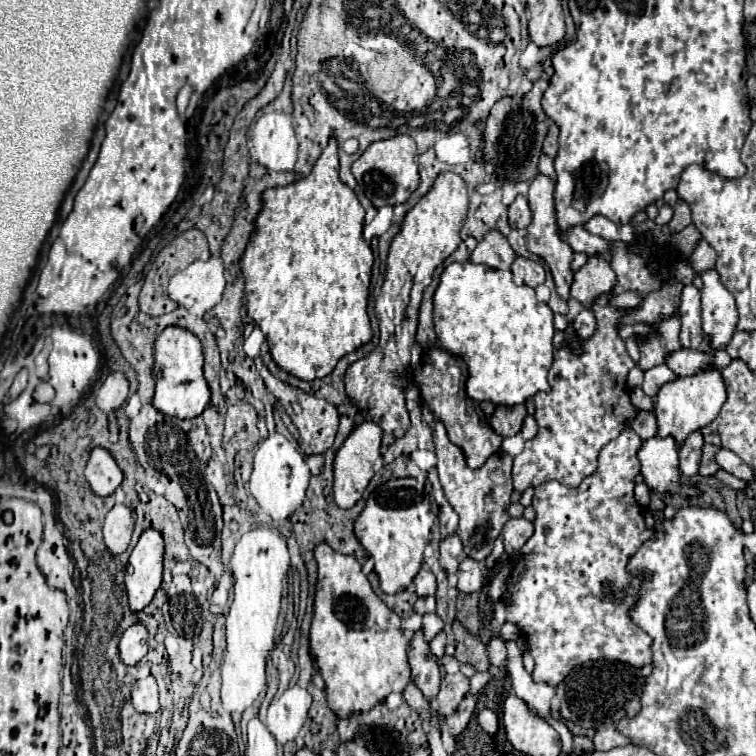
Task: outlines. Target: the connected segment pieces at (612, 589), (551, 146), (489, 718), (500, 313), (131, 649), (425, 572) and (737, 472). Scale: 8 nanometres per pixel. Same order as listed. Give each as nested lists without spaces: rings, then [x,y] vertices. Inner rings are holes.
[[[626,428],[618,438],[614,438],[612,442],[608,442],[602,450],[600,450],[600,464],[598,464],[598,470],[592,474],[592,476],[586,476],[582,480],[580,486],[576,488],[570,488],[570,486],[564,486],[560,482],[544,482],[536,488],[534,492],[534,500],[532,500],[532,506],[536,510],[536,520],[534,520],[534,536],[522,546],[522,556],[516,564],[516,572],[512,570],[512,580],[510,580],[510,588],[508,588],[508,594],[510,594],[510,600],[506,602],[504,598],[498,598],[494,604],[492,604],[492,632],[494,636],[500,636],[500,628],[502,624],[506,622],[512,622],[520,628],[520,634],[536,662],[536,668],[534,668],[534,682],[550,682],[550,684],[560,684],[576,666],[584,664],[584,662],[590,662],[590,660],[622,660],[624,664],[630,664],[634,668],[642,668],[646,664],[650,664],[650,646],[652,646],[652,640],[650,636],[646,636],[646,632],[642,632],[642,628],[638,628],[630,618],[628,618],[628,610],[630,610],[630,604],[634,604],[634,600],[638,598],[638,582],[634,582],[632,576],[628,576],[626,572],[626,564],[628,564],[628,558],[652,536],[652,532],[646,528],[644,524],[644,514],[642,514],[642,508],[638,506],[638,502],[634,500],[634,482],[632,478],[636,478],[640,474],[640,464],[638,464],[638,458],[636,458],[636,452],[640,448],[642,440],[638,438],[638,434],[630,428]],[[600,538],[606,538],[606,544],[600,542]],[[608,538],[616,538],[616,544],[608,544]]]
[[[552,122],[550,124],[550,130],[548,130],[548,136],[544,140],[544,154],[548,154],[550,158],[556,156],[556,150],[558,150],[558,134],[560,134],[560,128]]]
[[[482,710],[478,714],[478,722],[480,722],[480,726],[482,726],[482,730],[486,734],[494,736],[498,732],[498,718],[496,718],[496,714],[492,710]]]
[[[454,262],[454,264],[448,264],[440,276],[440,284],[434,292],[434,326],[436,326],[436,334],[438,334],[438,340],[442,344],[444,350],[448,350],[450,354],[456,354],[456,356],[462,356],[464,362],[468,364],[468,382],[466,382],[466,394],[476,400],[476,402],[482,402],[482,400],[488,400],[496,406],[516,406],[516,404],[524,404],[526,398],[534,396],[536,392],[540,390],[550,390],[546,386],[546,376],[548,376],[548,370],[550,370],[550,364],[552,364],[552,354],[554,354],[554,346],[552,346],[552,338],[554,338],[554,314],[552,310],[548,308],[548,304],[542,304],[542,302],[536,302],[536,294],[530,286],[516,286],[514,280],[512,280],[512,272],[510,270],[494,270],[494,268],[486,268],[482,264],[474,264],[474,262]]]
[[[142,624],[130,626],[120,638],[120,660],[126,666],[136,666],[148,652],[148,634]]]
[[[422,568],[416,578],[414,578],[414,586],[416,586],[416,594],[418,596],[434,596],[436,592],[436,578],[428,568]]]
[[[720,448],[720,450],[716,452],[716,464],[718,464],[722,470],[734,474],[736,478],[742,478],[742,480],[754,480],[754,472],[752,472],[752,468],[748,468],[748,466],[734,454],[734,452],[730,452],[730,450],[726,450],[726,448]]]

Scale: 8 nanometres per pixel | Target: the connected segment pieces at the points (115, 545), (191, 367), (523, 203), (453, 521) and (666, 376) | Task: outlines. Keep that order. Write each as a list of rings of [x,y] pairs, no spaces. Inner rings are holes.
[[[116,504],[106,516],[104,532],[102,532],[104,544],[112,556],[120,556],[128,548],[132,528],[134,528],[134,520],[130,508],[126,508],[124,504]]]
[[[170,326],[160,332],[154,343],[154,368],[152,376],[156,380],[156,394],[154,394],[154,408],[162,414],[192,420],[204,412],[210,402],[210,390],[202,374],[204,354],[200,340],[178,326]]]
[[[518,196],[508,206],[508,220],[510,220],[510,226],[512,228],[518,228],[518,230],[528,228],[528,224],[532,222],[532,212],[530,212],[530,206],[528,206],[526,196]]]
[[[444,504],[440,508],[440,532],[442,532],[442,538],[446,538],[448,534],[456,532],[458,530],[458,516],[454,512],[454,508],[450,504]]]
[[[660,364],[660,366],[654,366],[646,372],[644,376],[644,384],[642,384],[642,390],[644,394],[648,394],[650,398],[654,398],[658,394],[658,390],[662,388],[662,384],[674,380],[674,372],[670,372],[670,368],[666,368],[666,364]]]

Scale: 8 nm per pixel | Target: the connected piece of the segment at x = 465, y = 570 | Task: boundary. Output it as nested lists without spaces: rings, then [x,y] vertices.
[[[464,558],[458,568],[458,590],[462,594],[478,592],[484,584],[484,568],[476,560]]]

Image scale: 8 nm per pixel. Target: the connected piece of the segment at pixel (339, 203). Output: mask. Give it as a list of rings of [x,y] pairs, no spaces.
[[[330,138],[306,178],[288,186],[268,188],[262,194],[256,228],[240,258],[246,280],[246,310],[266,334],[274,362],[296,378],[316,380],[328,376],[342,356],[372,338],[366,306],[374,256],[362,238],[362,226],[364,208],[354,190],[338,178],[338,146],[334,138]]]

